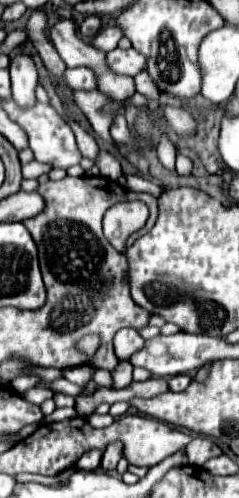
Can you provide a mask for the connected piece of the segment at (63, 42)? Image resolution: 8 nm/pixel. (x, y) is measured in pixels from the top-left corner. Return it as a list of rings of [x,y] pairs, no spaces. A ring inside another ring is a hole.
[[[72,20],[56,22],[56,26],[50,28],[50,40],[54,42],[58,54],[62,56],[68,68],[96,66],[96,70],[102,70],[102,62],[106,54],[98,54],[98,50],[90,50],[90,44],[78,38]]]

